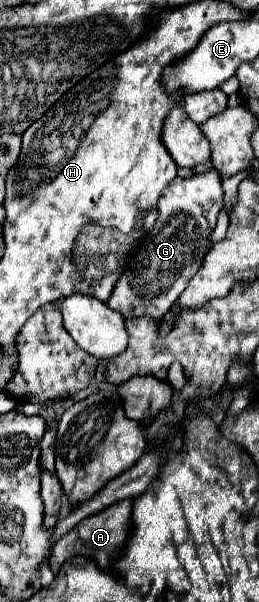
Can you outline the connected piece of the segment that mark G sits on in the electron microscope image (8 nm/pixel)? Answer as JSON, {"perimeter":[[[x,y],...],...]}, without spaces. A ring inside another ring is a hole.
{"perimeter":[[[215,168],[189,180],[177,178],[167,188],[167,194],[159,198],[159,222],[155,222],[153,230],[147,232],[143,242],[129,258],[125,272],[115,284],[107,304],[113,310],[119,310],[125,318],[163,318],[163,314],[173,306],[175,298],[179,298],[179,294],[185,290],[187,282],[195,276],[195,270],[199,270],[221,208],[223,176]]]}

